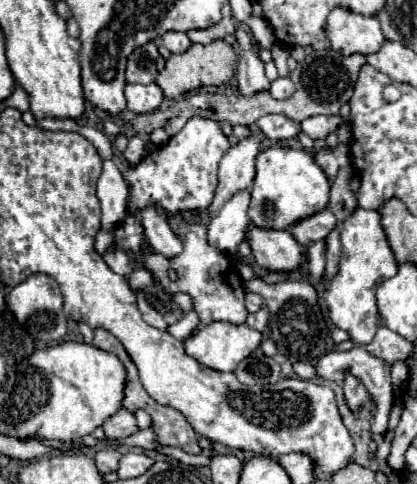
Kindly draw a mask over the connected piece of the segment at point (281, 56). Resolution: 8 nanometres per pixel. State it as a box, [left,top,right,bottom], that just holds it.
[272,45,290,77]

